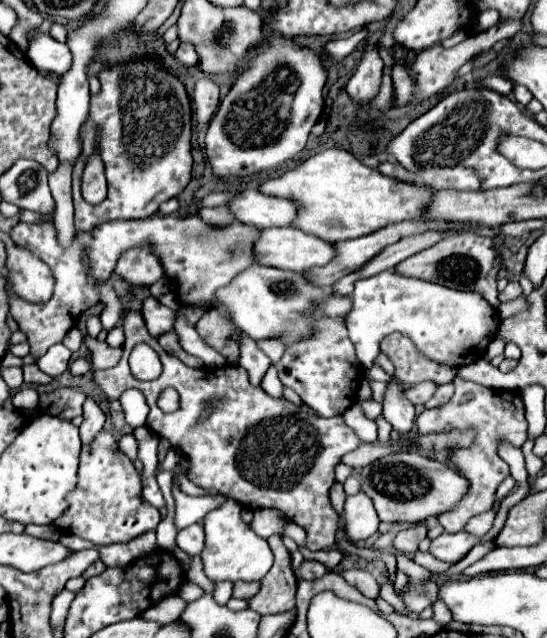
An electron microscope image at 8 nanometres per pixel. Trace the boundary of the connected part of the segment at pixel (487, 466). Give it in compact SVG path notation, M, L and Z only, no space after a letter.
M458 376L452 382L456 386L452 400L446 402L444 406L424 410L416 418L416 426L422 434L446 432L448 428L456 428L456 426L458 426L458 430L466 430L470 426L478 432L476 440L470 448L458 448L458 450L450 452L450 460L454 462L454 468L470 480L470 492L460 500L460 504L454 510L442 514L438 518L446 532L460 532L460 530L464 530L466 522L472 516L482 514L494 506L496 488L508 476L508 464L498 456L498 442L504 438L504 440L512 442L514 446L522 446L528 440L528 422L524 416L524 404L516 390L492 390L492 388L480 386L476 382L458 378Z

